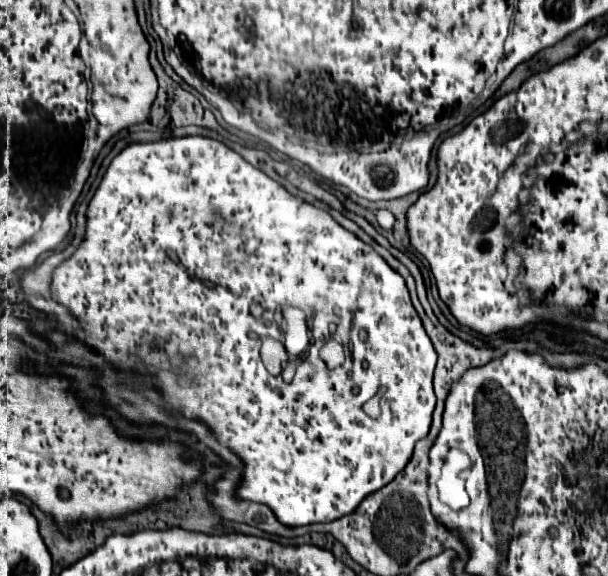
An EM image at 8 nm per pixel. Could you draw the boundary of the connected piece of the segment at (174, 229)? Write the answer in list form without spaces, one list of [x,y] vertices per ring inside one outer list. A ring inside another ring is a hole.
[[[180,137],[180,139],[166,139],[166,141],[156,141],[156,143],[132,143],[132,145],[128,145],[128,147],[126,147],[126,149],[122,149],[122,151],[120,151],[120,153],[118,153],[118,155],[116,155],[116,157],[114,157],[114,161],[112,161],[112,163],[110,163],[110,167],[108,167],[108,171],[106,171],[106,175],[104,175],[104,179],[102,179],[102,183],[100,183],[100,187],[98,187],[98,191],[96,191],[96,195],[94,195],[94,197],[92,197],[92,201],[90,201],[90,207],[88,207],[88,227],[86,227],[86,239],[84,239],[84,243],[82,243],[82,245],[80,245],[80,247],[78,247],[78,251],[76,251],[76,253],[74,253],[74,255],[72,255],[72,257],[70,257],[70,259],[68,259],[68,261],[64,261],[64,263],[62,263],[62,265],[60,265],[60,267],[58,267],[58,269],[56,269],[56,271],[54,271],[54,281],[52,281],[52,295],[54,295],[54,297],[56,297],[56,299],[58,299],[58,301],[60,301],[60,303],[64,303],[64,305],[66,305],[66,307],[68,307],[68,309],[70,309],[70,311],[72,311],[72,313],[74,313],[74,315],[76,315],[76,317],[78,317],[78,321],[80,321],[80,329],[78,329],[78,331],[72,331],[72,335],[76,335],[76,337],[80,337],[80,339],[84,339],[84,341],[86,341],[86,343],[88,343],[88,345],[92,345],[92,347],[94,347],[94,349],[96,349],[96,351],[100,351],[100,353],[102,353],[102,355],[104,355],[104,359],[105,359],[105,360],[108,360],[108,361],[111,361],[111,362],[113,362],[113,363],[114,363],[114,364],[115,364],[115,366],[116,366],[116,367],[117,367],[117,368],[118,368],[118,367],[119,367],[119,370],[120,370],[120,371],[123,371],[123,372],[126,372],[126,373],[131,373],[131,372],[133,372],[133,371],[139,371],[139,370],[142,370],[142,368],[145,368],[145,365],[144,365],[144,363],[146,363],[146,365],[148,365],[148,369],[152,369],[152,375],[156,375],[156,381],[154,381],[154,385],[156,385],[156,387],[160,387],[160,389],[162,389],[162,391],[164,391],[164,395],[168,395],[168,405],[167,405],[167,410],[172,410],[172,409],[177,409],[177,410],[179,410],[179,411],[182,411],[182,413],[184,413],[184,415],[186,415],[186,417],[192,417],[192,419],[202,419],[202,421],[206,421],[206,423],[208,423],[208,425],[210,425],[210,427],[212,427],[212,429],[214,429],[214,433],[216,433],[216,437],[218,437],[218,439],[220,439],[220,441],[224,441],[224,443],[226,443],[226,445],[228,445],[228,447],[230,447],[230,449],[232,449],[232,451],[236,451],[236,453],[238,453],[238,455],[240,455],[240,457],[242,457],[242,459],[244,459],[244,463],[246,463],[246,467],[244,467],[244,475],[242,475],[242,483],[240,483],[240,497],[242,497],[242,499],[248,499],[248,501],[258,501],[258,503],[268,503],[268,507],[272,507],[272,511],[276,511],[276,517],[278,517],[278,519],[280,519],[280,523],[284,523],[284,525],[290,525],[290,527],[298,527],[298,525],[310,525],[310,523],[326,523],[326,521],[334,521],[334,519],[340,519],[340,517],[344,517],[344,515],[348,515],[348,513],[352,513],[352,511],[354,511],[354,509],[356,509],[356,505],[360,505],[360,501],[362,501],[362,499],[364,499],[364,497],[366,497],[366,495],[370,495],[370,493],[374,493],[374,491],[378,491],[378,489],[382,489],[382,487],[384,487],[384,485],[386,485],[386,483],[390,483],[390,481],[392,481],[392,479],[394,479],[394,477],[396,477],[396,475],[398,475],[398,473],[400,473],[400,471],[402,471],[402,469],[404,469],[404,467],[406,467],[406,463],[408,463],[408,461],[410,461],[410,457],[412,457],[412,449],[414,449],[414,443],[416,443],[416,441],[418,441],[418,439],[422,439],[422,437],[426,437],[426,435],[428,435],[428,429],[430,429],[430,421],[432,421],[432,411],[434,411],[434,405],[436,405],[436,397],[434,397],[434,389],[432,389],[432,373],[434,373],[434,367],[436,367],[436,351],[434,351],[434,347],[432,347],[432,341],[430,341],[430,337],[428,337],[428,335],[426,335],[426,331],[424,331],[424,327],[422,327],[422,321],[420,321],[420,317],[418,317],[418,313],[416,313],[416,309],[414,309],[414,307],[412,307],[412,303],[410,303],[410,295],[408,295],[408,289],[406,289],[406,283],[404,283],[404,279],[402,279],[402,277],[400,277],[400,275],[398,275],[398,273],[396,273],[396,271],[394,271],[394,269],[392,269],[392,267],[390,267],[390,265],[388,265],[388,263],[386,263],[386,261],[384,261],[384,259],[382,259],[382,257],[380,257],[380,255],[378,255],[378,253],[376,253],[376,251],[374,251],[374,249],[370,249],[370,245],[366,245],[366,243],[362,243],[362,241],[360,241],[360,239],[358,239],[358,237],[356,237],[356,235],[354,235],[354,233],[350,233],[350,231],[348,231],[348,229],[344,229],[344,227],[342,227],[342,225],[338,225],[338,223],[336,223],[336,221],[334,221],[334,219],[332,219],[332,215],[330,215],[330,213],[328,213],[328,211],[324,211],[324,209],[318,209],[318,207],[314,207],[314,205],[310,205],[310,203],[306,203],[306,201],[304,201],[304,199],[300,199],[300,197],[296,197],[296,195],[292,195],[292,193],[288,193],[288,191],[286,191],[286,189],[284,189],[284,187],[282,187],[282,185],[280,185],[280,183],[278,183],[278,181],[274,181],[274,179],[270,179],[270,177],[268,177],[268,175],[266,175],[266,173],[264,173],[264,171],[260,171],[260,169],[258,169],[258,167],[254,167],[254,165],[250,165],[250,163],[248,163],[248,161],[246,161],[246,159],[244,159],[244,157],[242,157],[242,155],[238,155],[238,153],[236,153],[236,151],[232,151],[232,149],[230,149],[230,147],[228,147],[228,145],[224,145],[224,143],[222,143],[222,141],[216,141],[216,139],[210,139],[210,137]],[[254,303],[260,303],[260,305],[262,305],[262,307],[264,307],[264,309],[262,309],[262,315],[260,315],[260,317],[256,317],[256,315],[254,315],[254,313],[252,313],[252,305],[254,305]],[[290,305],[292,305],[292,307],[298,307],[298,309],[314,309],[314,311],[316,311],[316,315],[320,315],[320,319],[322,319],[322,325],[328,325],[328,323],[336,323],[336,327],[338,327],[338,341],[340,341],[340,343],[342,343],[342,345],[344,345],[344,349],[346,349],[346,361],[344,361],[344,363],[342,363],[342,367],[336,367],[336,369],[328,369],[328,367],[326,367],[326,365],[324,365],[324,363],[322,363],[322,361],[320,361],[320,357],[318,357],[318,353],[312,353],[312,361],[306,361],[306,363],[310,363],[310,365],[312,365],[312,371],[296,371],[296,377],[294,377],[294,381],[290,381],[290,383],[286,383],[286,381],[284,381],[284,379],[282,379],[282,375],[270,375],[270,373],[268,373],[268,371],[266,371],[266,367],[264,367],[264,363],[262,363],[262,359],[260,359],[260,353],[258,353],[258,349],[260,349],[260,345],[262,345],[262,337],[264,337],[264,335],[272,335],[272,333],[274,333],[274,323],[272,323],[272,319],[274,319],[274,311],[276,311],[276,307],[290,307]],[[146,345],[150,345],[150,347],[152,347],[152,345],[154,345],[154,347],[156,347],[156,349],[160,349],[160,351],[162,351],[162,355],[164,355],[164,357],[162,357],[162,359],[146,359],[146,357],[142,357],[142,361],[144,361],[144,363],[143,363],[143,362],[142,362],[142,361],[141,361],[141,360],[140,360],[140,359],[139,359],[139,358],[138,358],[138,357],[137,357],[137,356],[136,356],[136,355],[134,355],[134,354],[132,354],[132,353],[136,353],[136,351],[144,351],[144,349],[146,349]],[[374,395],[378,395],[378,397],[380,397],[380,417],[376,417],[376,419],[372,419],[372,417],[368,417],[368,415],[366,415],[366,413],[364,413],[364,411],[362,411],[362,405],[364,405],[364,403],[366,403],[366,401],[368,401],[368,399],[372,399],[372,397],[374,397]]]

